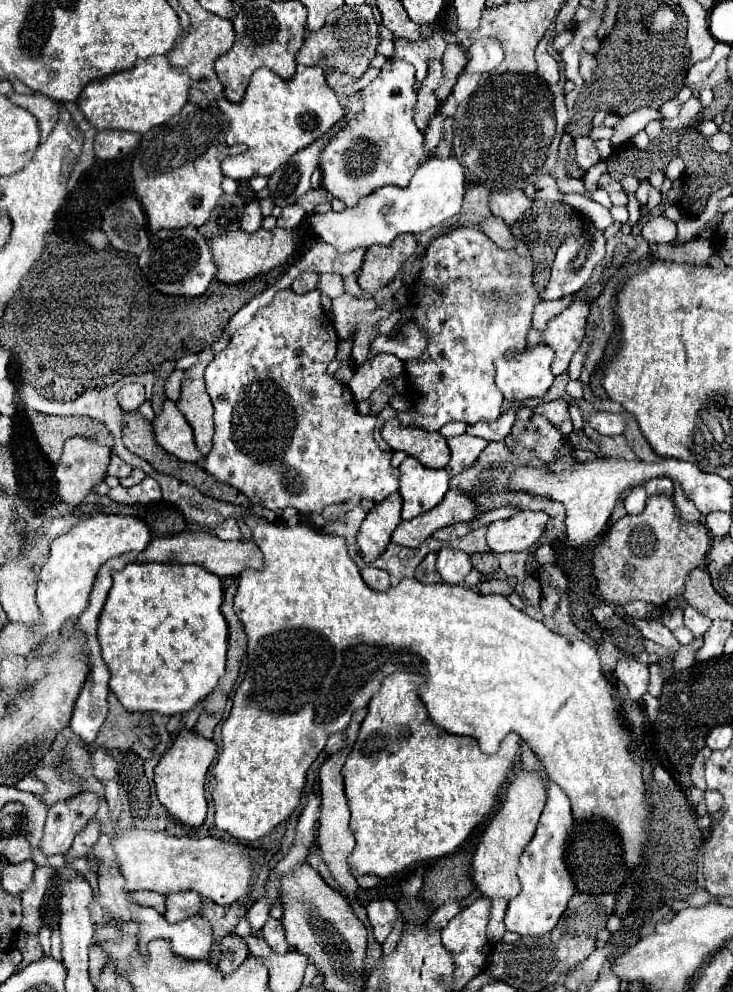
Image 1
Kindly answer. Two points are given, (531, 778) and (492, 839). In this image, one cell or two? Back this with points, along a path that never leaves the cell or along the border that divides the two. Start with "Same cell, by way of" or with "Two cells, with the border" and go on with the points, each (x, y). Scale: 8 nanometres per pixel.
Same cell, by way of (495, 834)

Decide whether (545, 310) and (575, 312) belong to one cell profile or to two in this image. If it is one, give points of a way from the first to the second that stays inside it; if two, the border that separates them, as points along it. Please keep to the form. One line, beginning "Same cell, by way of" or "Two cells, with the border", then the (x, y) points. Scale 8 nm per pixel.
Two cells, with the border (541, 332), (544, 331), (547, 324), (556, 315), (559, 315), (573, 302)

